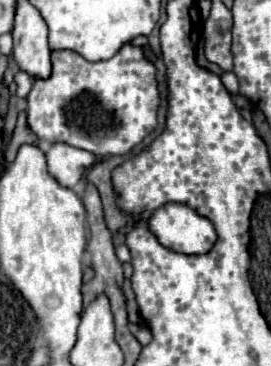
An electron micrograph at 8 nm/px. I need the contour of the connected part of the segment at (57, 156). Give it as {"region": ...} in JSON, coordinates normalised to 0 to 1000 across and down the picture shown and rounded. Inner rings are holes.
{"region":[[[192,393],[170,415],[170,443],[185,481],[221,508],[273,514],[303,475],[354,443],[354,426],[295,404],[266,404],[258,393]]]}

